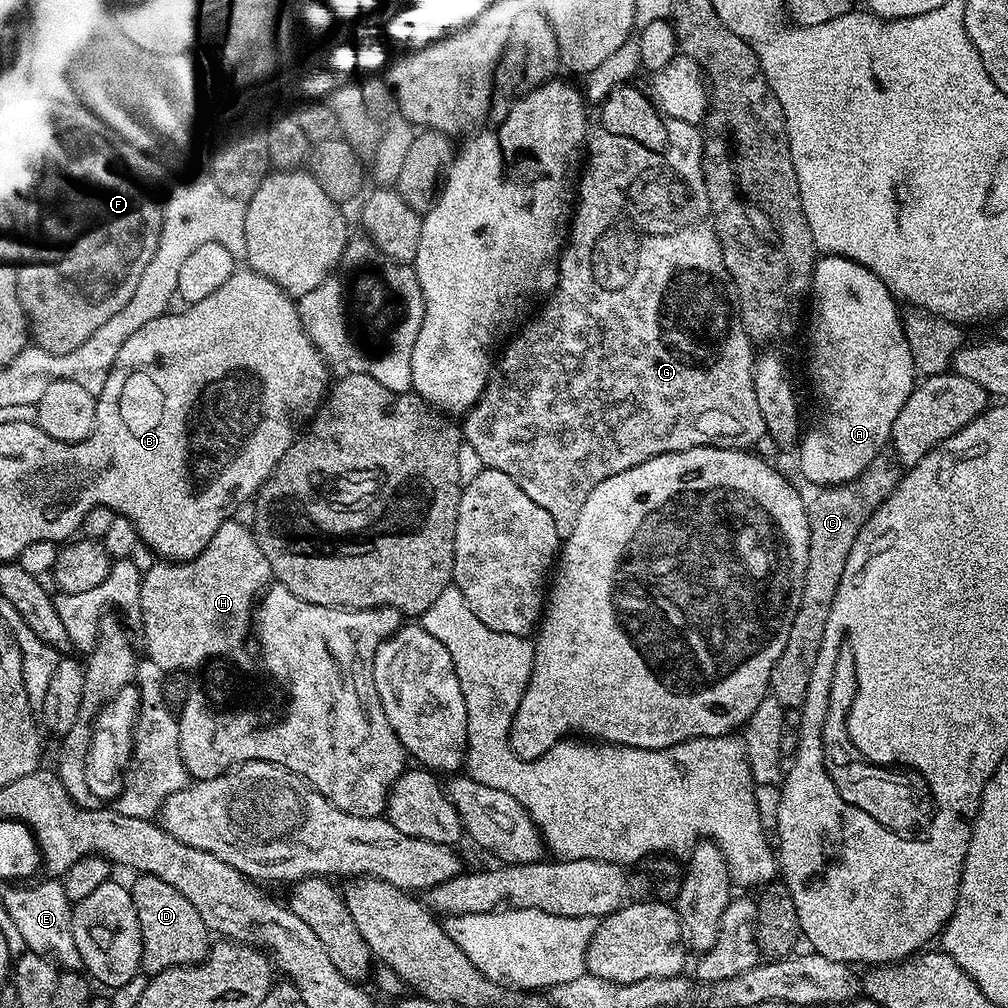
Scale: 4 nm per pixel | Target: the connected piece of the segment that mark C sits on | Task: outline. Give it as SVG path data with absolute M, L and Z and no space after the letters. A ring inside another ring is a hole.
M881 454L850 482L830 484L819 489L813 500L807 501L810 550L806 562L806 578L802 586L802 598L798 602L798 614L790 622L790 634L786 634L786 646L770 670L768 691L783 708L800 708L806 690L810 690L810 678L821 663L820 651L826 648L826 618L830 618L830 606L834 594L838 594L838 582L842 582L842 570L846 570L846 558L850 558L850 546L858 538L858 530L866 526L870 514L890 498L898 486L902 468L891 455Z

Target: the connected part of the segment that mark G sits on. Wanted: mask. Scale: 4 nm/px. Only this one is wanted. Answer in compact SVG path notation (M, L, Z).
M623 86L616 88L606 99L608 108L604 111L604 122L612 132L620 132L620 134L632 134L638 140L646 142L648 146L662 146L666 148L666 170L600 170L600 162L594 162L594 156L586 156L584 166L584 177L581 178L580 184L578 180L578 199L574 204L574 215L570 220L570 231L566 236L566 243L563 245L562 251L558 257L558 271L556 274L556 289L543 301L542 307L535 313L534 318L529 319L507 341L506 347L499 353L498 363L495 365L494 371L488 381L487 387L484 388L483 395L480 396L479 402L475 404L471 410L463 417L462 436L463 439L470 445L474 446L474 454L478 454L481 465L484 468L493 468L494 470L502 470L502 474L514 478L514 482L518 482L518 486L522 486L522 491L533 502L538 502L538 506L542 506L542 510L546 510L546 514L550 514L550 518L554 518L554 530L558 530L560 537L566 537L574 534L574 522L578 522L578 514L582 514L582 502L586 502L586 498L590 498L590 490L594 490L594 486L598 486L598 482L606 482L606 478L614 478L614 474L622 474L622 470L630 470L634 466L638 466L642 462L646 462L655 456L662 454L670 454L671 452L685 452L691 448L739 448L741 450L751 449L751 444L756 444L760 439L765 439L764 423L762 422L762 410L758 410L758 397L754 394L754 374L752 366L754 363L754 342L746 334L744 322L740 314L740 298L736 294L736 284L732 281L732 275L728 272L722 254L722 246L720 240L716 236L716 226L712 222L713 209L710 207L708 199L708 188L706 178L704 177L704 138L701 129L697 125L690 122L682 122L678 118L670 118L664 124L661 120L656 120L656 130L654 124L650 128L648 118L654 118L650 114L650 106L653 103L647 95L643 96L638 89L633 86Z

